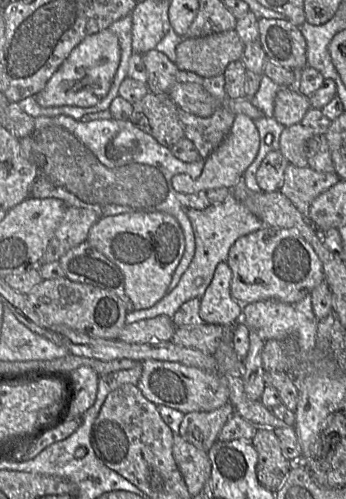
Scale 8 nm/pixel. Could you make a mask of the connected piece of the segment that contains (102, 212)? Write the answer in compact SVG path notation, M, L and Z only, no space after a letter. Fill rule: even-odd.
M65 115L39 116L34 118L31 134L19 139L19 143L23 157L36 167L31 198L57 198L67 207L93 210L99 218L134 212L163 212L175 218L183 231L185 251L168 292L177 286L195 253L195 238L186 210L204 210L211 204L205 191L180 193L173 189L171 180L179 174L199 177L205 159L182 162L129 121L113 118L82 122Z

